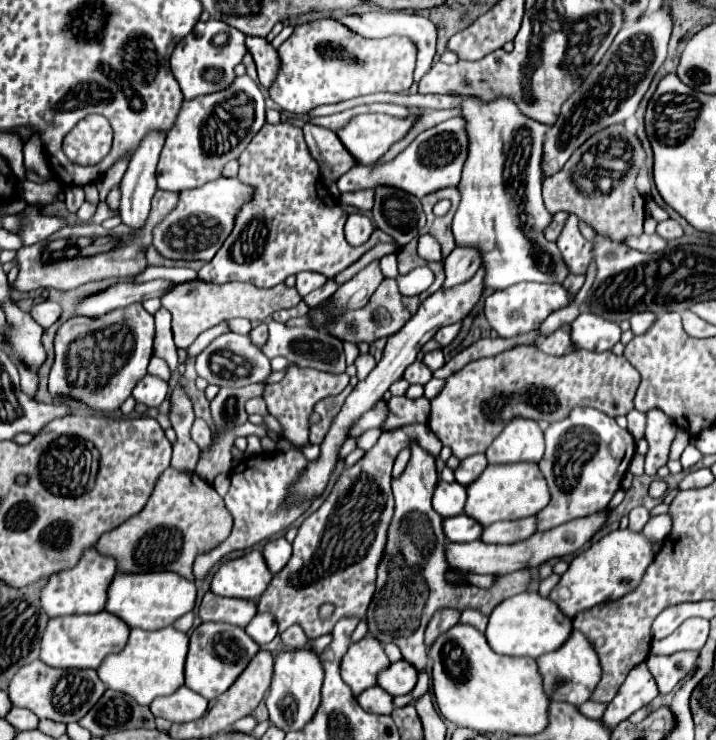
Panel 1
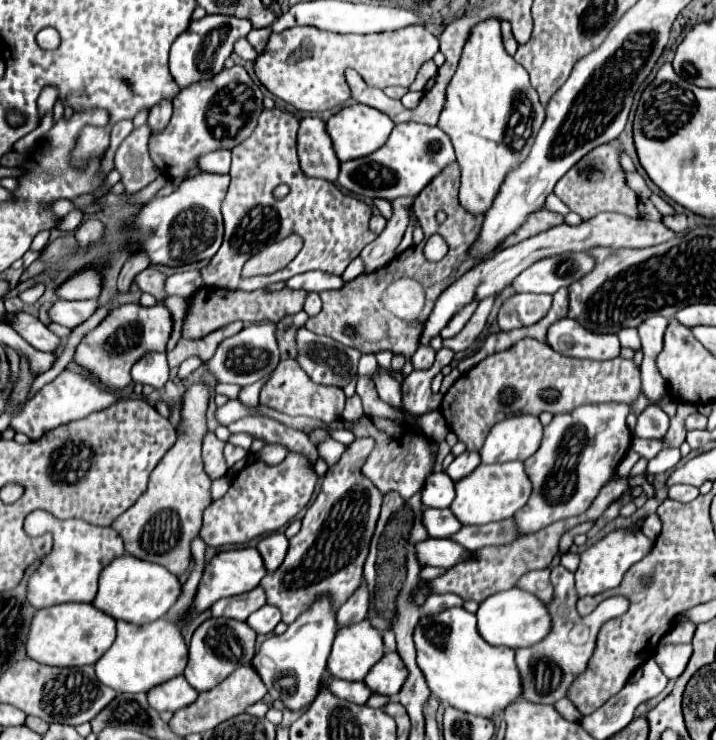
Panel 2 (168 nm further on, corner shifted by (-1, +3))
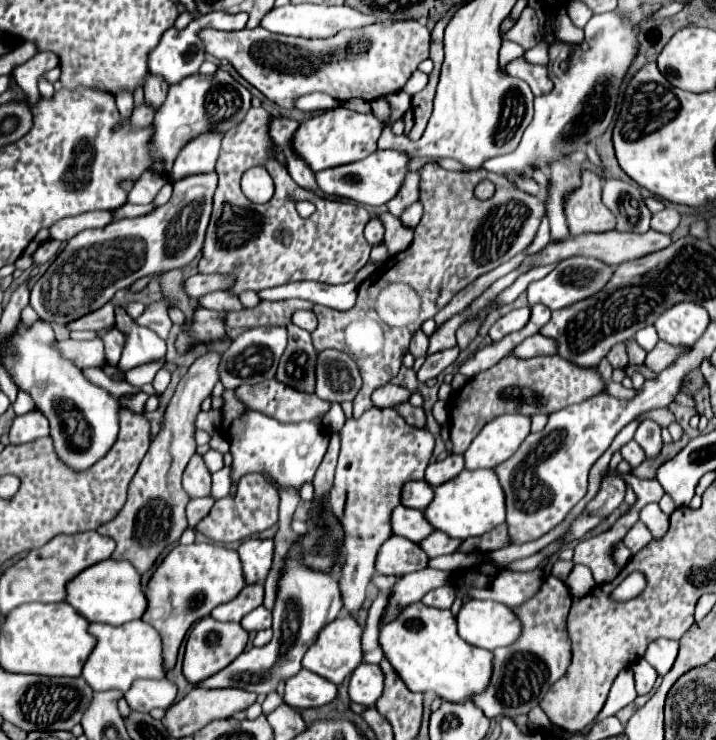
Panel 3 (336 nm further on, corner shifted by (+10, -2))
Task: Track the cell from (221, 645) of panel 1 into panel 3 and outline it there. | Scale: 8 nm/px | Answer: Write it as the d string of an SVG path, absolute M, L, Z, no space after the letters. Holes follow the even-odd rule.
M211 617L197 621L187 637L187 649L183 659L183 675L191 685L205 681L207 677L225 669L247 645L247 631L239 623L221 623Z

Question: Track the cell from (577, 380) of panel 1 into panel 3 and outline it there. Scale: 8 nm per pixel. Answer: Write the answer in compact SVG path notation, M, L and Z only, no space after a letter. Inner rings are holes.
M505 355L497 365L469 379L459 391L453 391L453 397L447 401L453 453L465 453L479 431L495 417L507 413L521 413L527 417L537 413L551 415L559 409L565 409L567 405L583 403L599 393L605 393L605 387L607 383L603 381L599 369L579 367L561 355L531 359Z

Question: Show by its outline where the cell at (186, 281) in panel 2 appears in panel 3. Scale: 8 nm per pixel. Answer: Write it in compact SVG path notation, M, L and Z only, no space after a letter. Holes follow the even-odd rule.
M191 275L187 277L183 283L181 283L183 291L189 295L189 297L201 297L205 293L211 293L211 291L217 291L217 289L225 289L229 287L229 277L225 275Z

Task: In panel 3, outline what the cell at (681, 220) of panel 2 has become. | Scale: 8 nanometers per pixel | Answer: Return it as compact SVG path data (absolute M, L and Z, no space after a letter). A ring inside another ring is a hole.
M663 209L663 211L659 211L659 213L653 215L651 229L659 231L659 233L671 235L677 229L679 221L681 221L681 217L679 217L679 213L675 209Z

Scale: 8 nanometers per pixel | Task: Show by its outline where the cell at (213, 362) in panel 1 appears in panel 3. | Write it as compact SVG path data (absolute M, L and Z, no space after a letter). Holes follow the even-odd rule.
M253 327L239 333L239 337L235 337L231 345L225 349L225 353L221 355L219 377L221 377L223 387L237 389L243 383L255 385L265 379L271 379L275 375L279 357L285 351L285 343L287 343L285 327Z

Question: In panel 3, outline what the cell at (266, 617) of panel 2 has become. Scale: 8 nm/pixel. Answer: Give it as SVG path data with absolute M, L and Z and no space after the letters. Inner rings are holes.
M261 605L257 609L253 609L243 621L241 621L243 629L245 631L261 631L261 629L267 629L271 627L271 613Z

